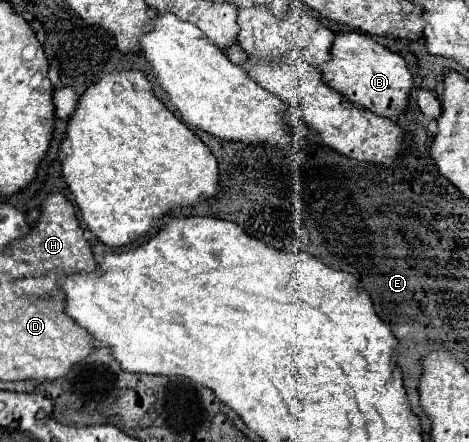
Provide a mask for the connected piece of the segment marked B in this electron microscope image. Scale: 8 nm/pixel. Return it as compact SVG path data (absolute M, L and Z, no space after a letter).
M338 33L330 53L330 61L320 67L326 85L344 95L356 107L364 107L388 119L406 111L414 81L406 61L400 55L362 33Z

